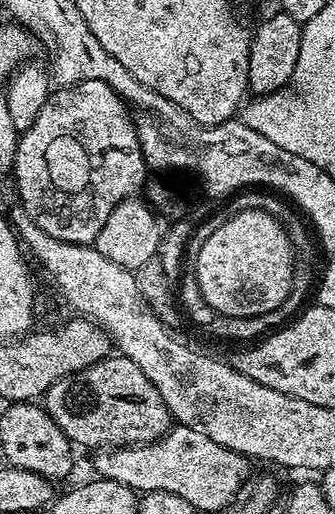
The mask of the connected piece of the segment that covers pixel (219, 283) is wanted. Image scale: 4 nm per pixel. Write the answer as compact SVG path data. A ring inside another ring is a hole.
M246 209L233 215L206 240L193 259L193 272L205 303L216 314L229 317L264 315L286 301L293 283L295 251L283 229L283 224L263 210Z

